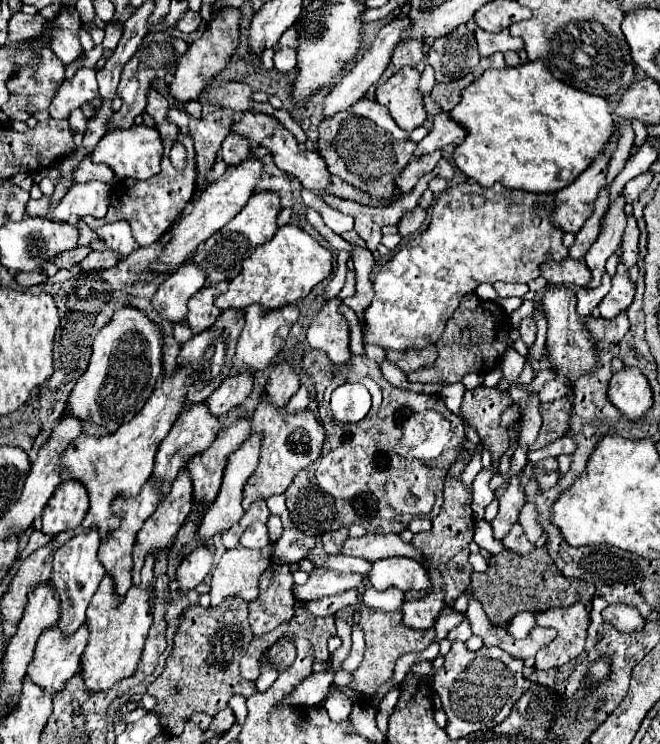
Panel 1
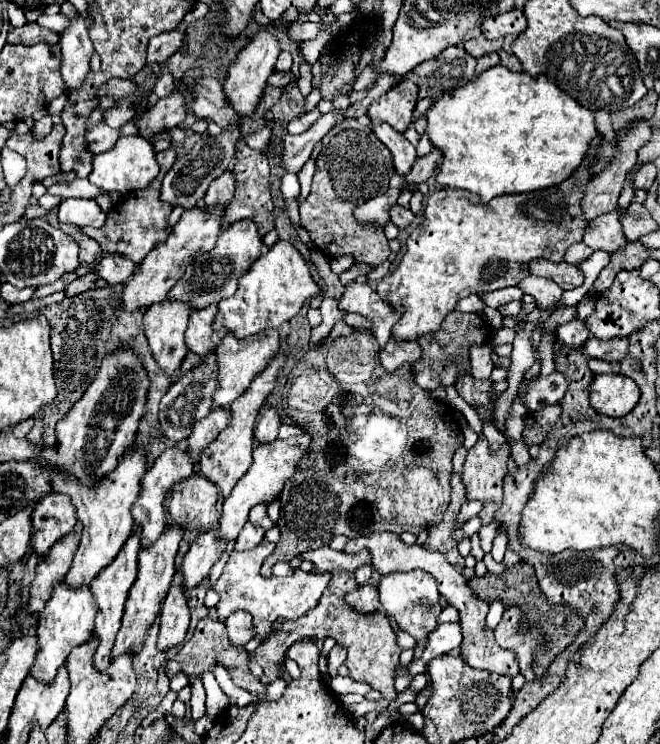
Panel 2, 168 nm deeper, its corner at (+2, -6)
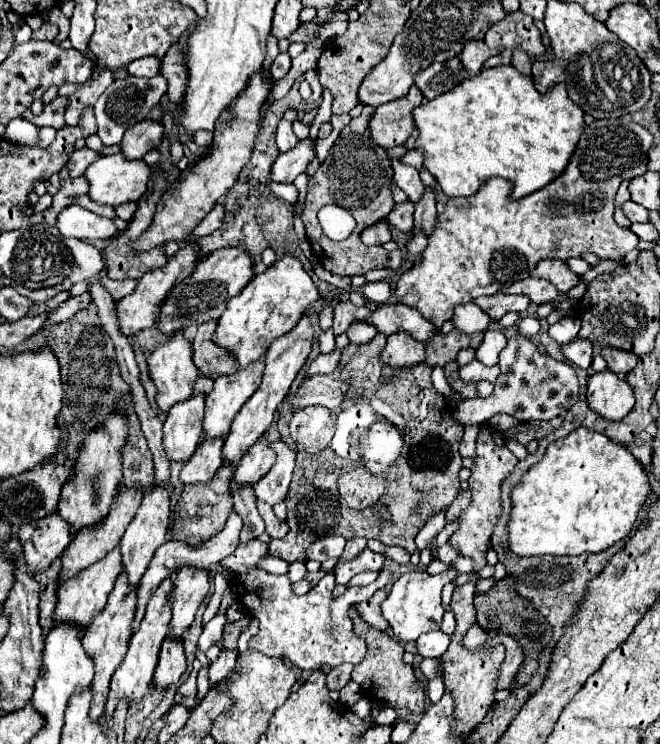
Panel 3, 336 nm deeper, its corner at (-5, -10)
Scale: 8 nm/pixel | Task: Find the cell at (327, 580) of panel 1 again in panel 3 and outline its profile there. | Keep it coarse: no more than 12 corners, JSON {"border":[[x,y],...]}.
{"border":[[241,543],[221,565],[259,633],[249,647],[299,669],[357,665],[365,641],[348,611],[389,583],[307,595],[259,567],[267,543]]}

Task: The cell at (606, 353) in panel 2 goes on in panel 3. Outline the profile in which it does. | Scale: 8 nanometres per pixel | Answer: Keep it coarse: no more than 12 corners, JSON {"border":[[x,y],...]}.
{"border":[[603,347],[601,355],[613,373],[629,373],[637,365],[631,351]]}

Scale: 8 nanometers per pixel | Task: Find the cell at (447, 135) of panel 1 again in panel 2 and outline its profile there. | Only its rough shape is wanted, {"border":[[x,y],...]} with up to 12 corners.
{"border":[[432,149],[414,163],[404,177],[406,189],[418,191],[418,185],[434,173],[440,151]]}

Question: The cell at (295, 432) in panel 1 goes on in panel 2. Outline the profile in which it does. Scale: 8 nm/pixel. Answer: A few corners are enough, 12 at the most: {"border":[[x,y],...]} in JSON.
{"border":[[308,441],[256,447],[248,475],[224,501],[220,533],[236,539],[250,507],[272,503]]}

